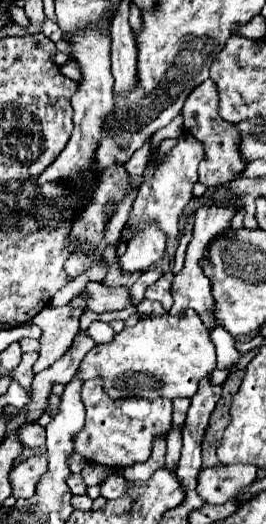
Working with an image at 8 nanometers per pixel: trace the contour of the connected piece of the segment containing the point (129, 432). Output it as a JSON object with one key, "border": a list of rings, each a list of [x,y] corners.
{"border":[[[101,379],[85,381],[81,391],[83,403],[87,407],[85,427],[75,437],[75,453],[83,455],[87,461],[103,463],[113,469],[123,469],[133,463],[147,461],[151,455],[151,441],[157,435],[167,435],[171,427],[171,401],[169,399],[121,399],[113,401]]]}

